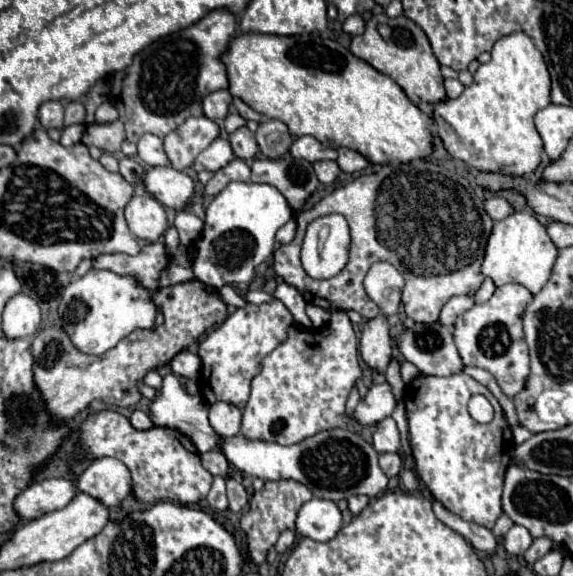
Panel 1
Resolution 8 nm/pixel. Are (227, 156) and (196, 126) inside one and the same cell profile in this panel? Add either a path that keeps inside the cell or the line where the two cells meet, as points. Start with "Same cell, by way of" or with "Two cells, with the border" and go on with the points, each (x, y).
Two cells, with the border (193, 168), (195, 159), (217, 137), (222, 135)

